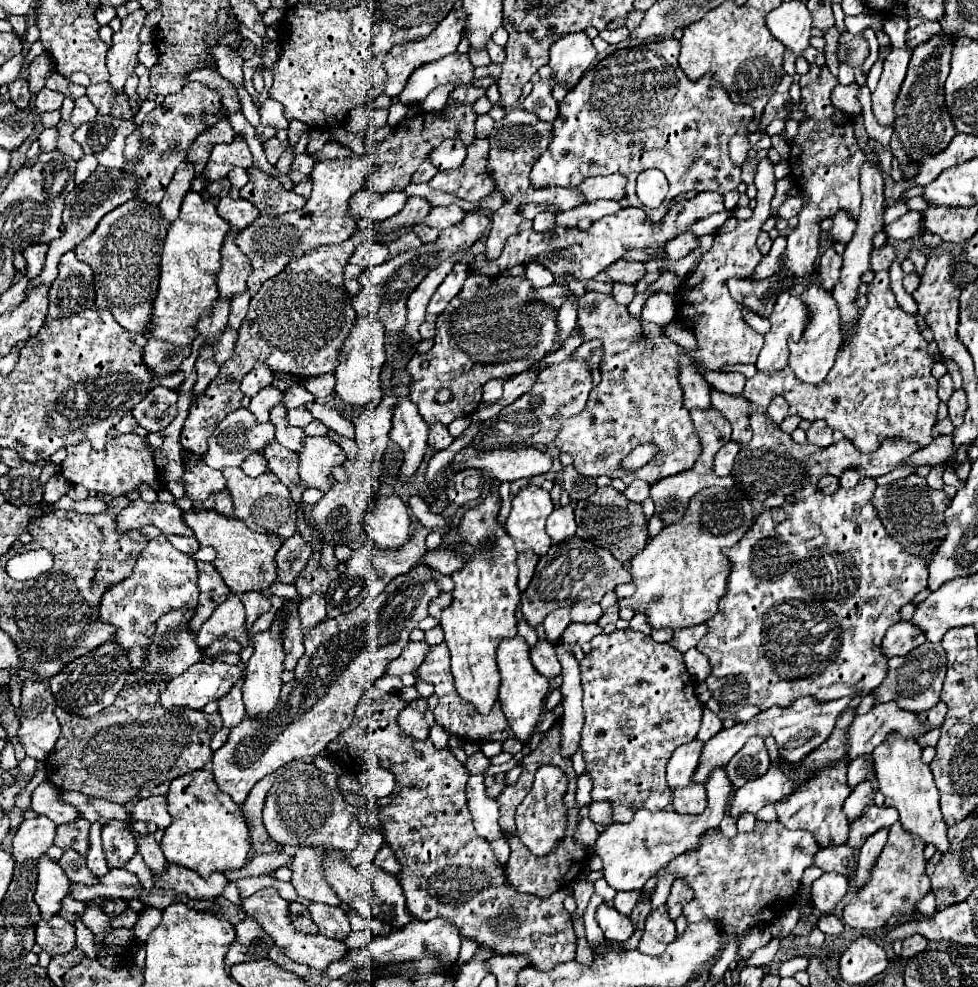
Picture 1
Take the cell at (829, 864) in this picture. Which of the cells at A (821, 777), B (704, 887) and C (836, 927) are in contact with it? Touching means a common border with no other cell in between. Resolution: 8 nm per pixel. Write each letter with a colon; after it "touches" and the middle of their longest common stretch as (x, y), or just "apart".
A: touches (832, 845)
B: touches (813, 855)
C: apart

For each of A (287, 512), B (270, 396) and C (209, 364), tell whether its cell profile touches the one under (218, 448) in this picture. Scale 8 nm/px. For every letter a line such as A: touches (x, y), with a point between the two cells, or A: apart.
A: touches (230, 466)
B: touches (256, 418)
C: apart

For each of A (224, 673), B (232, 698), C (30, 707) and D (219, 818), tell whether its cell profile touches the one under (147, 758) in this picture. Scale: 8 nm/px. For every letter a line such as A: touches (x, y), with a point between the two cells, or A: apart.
A: touches (176, 707)
B: touches (221, 718)
C: touches (59, 733)
D: touches (188, 772)

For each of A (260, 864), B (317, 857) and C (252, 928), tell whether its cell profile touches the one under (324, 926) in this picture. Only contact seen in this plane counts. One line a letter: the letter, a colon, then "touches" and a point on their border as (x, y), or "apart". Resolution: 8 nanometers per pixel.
A: apart
B: touches (324, 903)
C: apart

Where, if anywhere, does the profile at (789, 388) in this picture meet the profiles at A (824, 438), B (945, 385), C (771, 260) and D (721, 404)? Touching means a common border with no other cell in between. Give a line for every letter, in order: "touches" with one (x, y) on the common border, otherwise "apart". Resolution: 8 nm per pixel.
A: touches (825, 422)
B: touches (936, 390)
C: apart
D: touches (747, 399)

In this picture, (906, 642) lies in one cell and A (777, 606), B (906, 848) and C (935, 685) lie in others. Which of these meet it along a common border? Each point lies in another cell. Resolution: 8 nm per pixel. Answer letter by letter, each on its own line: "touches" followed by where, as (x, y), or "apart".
A: touches (884, 636)
B: apart
C: touches (908, 652)

